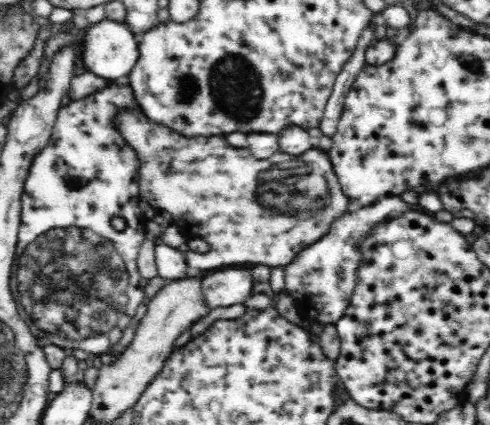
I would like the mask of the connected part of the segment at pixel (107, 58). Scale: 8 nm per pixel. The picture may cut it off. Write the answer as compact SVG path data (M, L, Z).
M107 18L89 24L85 29L85 36L81 44L82 51L80 55L84 65L83 70L109 80L127 76L127 73L133 69L133 65L137 63L139 57L135 34L129 30L129 26L126 23L111 21Z

